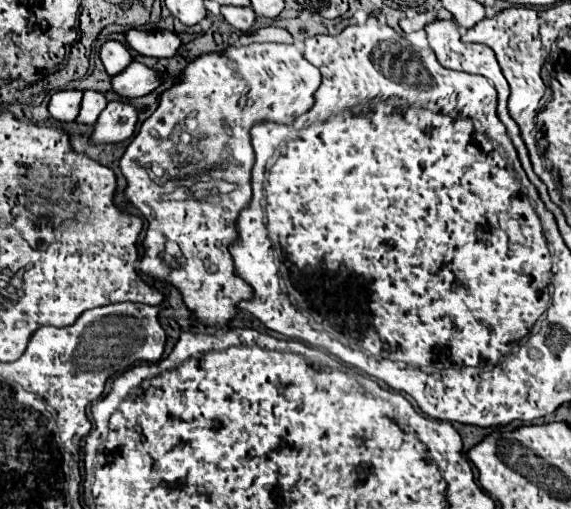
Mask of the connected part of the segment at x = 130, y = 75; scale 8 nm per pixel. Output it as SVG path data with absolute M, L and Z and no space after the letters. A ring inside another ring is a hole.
M132 62L124 72L112 78L114 92L126 100L146 96L158 86L160 86L160 78L156 76L156 72L140 62Z

